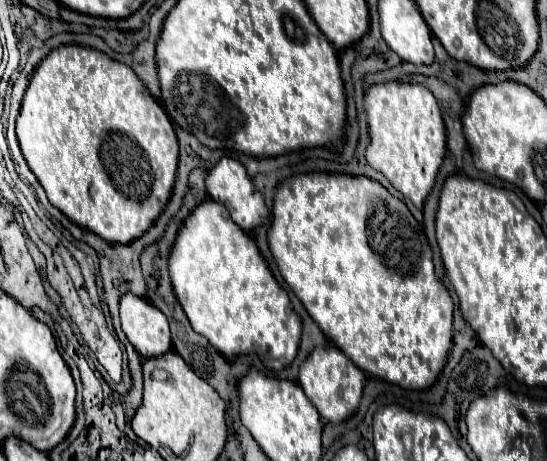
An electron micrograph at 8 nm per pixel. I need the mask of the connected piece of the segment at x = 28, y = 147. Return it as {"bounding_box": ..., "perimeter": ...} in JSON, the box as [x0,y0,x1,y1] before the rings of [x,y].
{"bounding_box":[16,44,178,244],"perimeter":[[[62,44],[62,46],[54,48],[42,60],[42,64],[34,70],[34,74],[30,78],[30,84],[24,92],[20,114],[16,118],[16,134],[18,134],[22,154],[28,162],[28,166],[30,166],[30,170],[34,172],[34,176],[38,178],[42,188],[46,190],[48,200],[62,214],[66,214],[74,224],[98,234],[102,240],[128,244],[128,242],[140,238],[140,234],[144,234],[152,226],[152,222],[160,216],[160,212],[164,210],[164,206],[170,198],[170,192],[172,192],[172,186],[174,186],[174,180],[176,180],[176,166],[178,166],[178,138],[176,138],[174,126],[172,126],[170,118],[166,116],[166,112],[160,108],[160,104],[150,96],[144,82],[134,74],[134,70],[126,64],[120,64],[120,62],[112,60],[110,56],[106,56],[104,52],[100,52],[96,48],[86,48],[86,46],[76,46],[76,44]]]}

